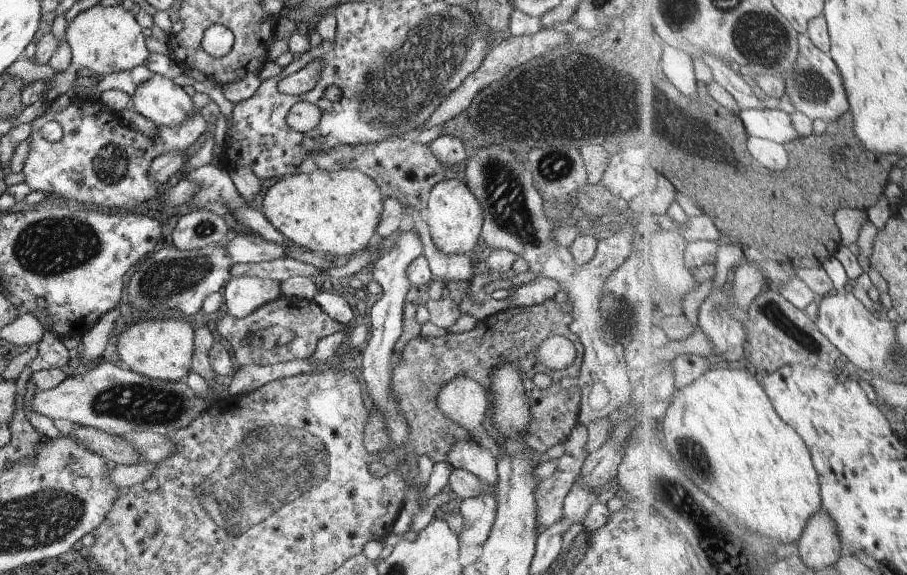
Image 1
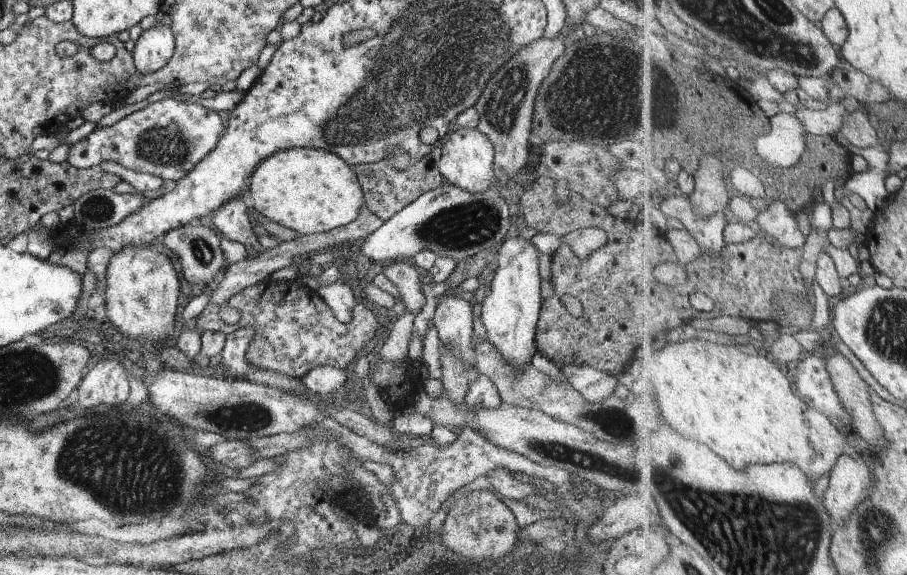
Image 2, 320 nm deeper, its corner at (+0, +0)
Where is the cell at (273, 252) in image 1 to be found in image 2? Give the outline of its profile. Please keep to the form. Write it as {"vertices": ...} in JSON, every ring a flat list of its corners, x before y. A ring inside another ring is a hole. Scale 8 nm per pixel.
{"vertices":[[443,183,423,192,405,208,397,211,365,238,357,253,361,252,369,260,385,264,403,257,411,260,416,252,429,249,436,256,447,256,457,262,501,244,510,225,512,209,499,196,499,190,494,185,470,194,454,184]]}

